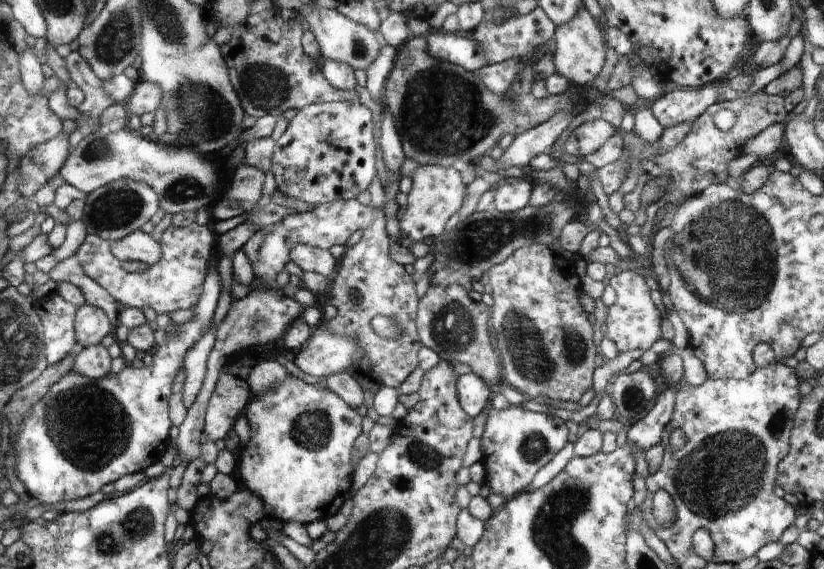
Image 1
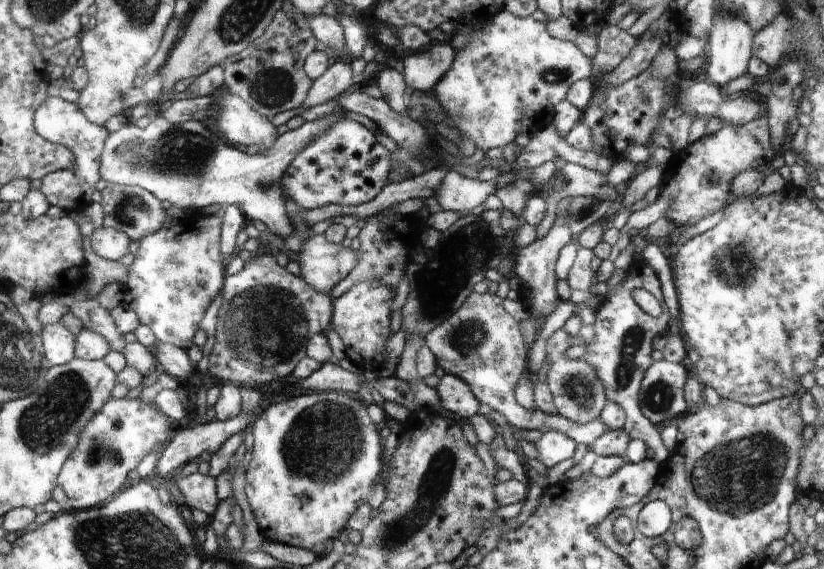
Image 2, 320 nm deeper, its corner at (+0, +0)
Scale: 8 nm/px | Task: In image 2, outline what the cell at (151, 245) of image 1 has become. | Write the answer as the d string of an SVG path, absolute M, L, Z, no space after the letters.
M106 226L94 229L90 240L94 254L110 261L120 261L126 256L129 252L129 244L132 242L124 232Z

